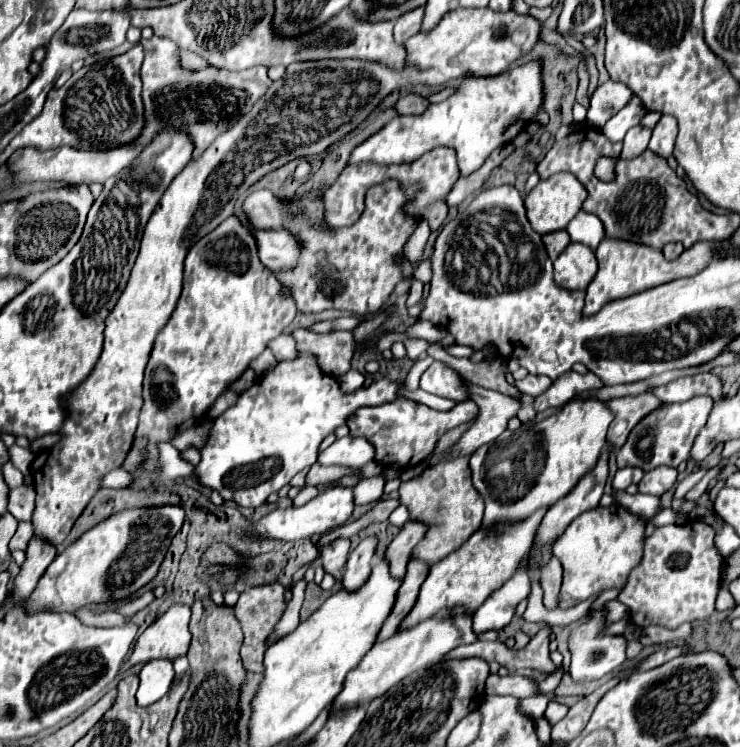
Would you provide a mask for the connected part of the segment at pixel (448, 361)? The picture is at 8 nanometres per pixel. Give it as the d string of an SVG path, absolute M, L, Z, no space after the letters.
M430 344L428 350L426 350L434 360L442 362L444 366L456 370L462 378L466 378L468 382L472 384L480 384L488 390L496 390L496 392L502 392L506 396L514 396L514 394L520 394L518 388L510 386L504 378L504 374L500 372L502 368L502 360L496 358L494 362L480 362L480 364L474 364L470 362L468 358L454 358L450 354L446 354L442 350L442 344Z

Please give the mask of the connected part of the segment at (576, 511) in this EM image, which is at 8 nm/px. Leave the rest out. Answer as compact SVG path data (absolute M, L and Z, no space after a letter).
M608 452L600 454L596 466L590 472L586 472L586 476L582 476L578 484L546 512L538 528L534 546L554 542L576 516L596 508L604 494L606 482L608 482Z

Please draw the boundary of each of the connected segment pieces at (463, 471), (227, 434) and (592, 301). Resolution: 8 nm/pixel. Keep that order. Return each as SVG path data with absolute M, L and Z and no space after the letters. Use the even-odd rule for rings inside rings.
M460 456L452 462L442 462L436 468L424 470L422 476L402 482L400 500L410 510L412 520L428 520L428 524L432 524L428 536L416 546L416 552L412 554L426 564L436 564L450 552L458 550L470 538L470 534L482 526L484 500L476 488L472 488L468 456Z
M304 352L300 358L280 362L274 370L256 378L256 382L240 394L238 402L214 420L200 448L202 460L194 468L194 474L202 486L220 492L224 500L232 500L244 508L262 506L272 492L278 492L290 478L318 460L322 440L342 426L356 408L380 406L398 398L408 398L434 410L452 410L452 406L456 406L454 400L438 398L422 390L408 390L388 378L374 380L370 386L344 394L336 380L318 368L316 358Z
M604 236L604 240L598 244L596 258L598 258L598 272L596 272L594 280L590 282L590 286L586 288L586 306L584 306L586 316L596 314L608 300L618 300L618 298L654 288L664 282L672 282L676 278L694 276L700 268L708 266L708 262L710 262L708 260L708 244L696 244L696 248L690 248L676 260L668 262L662 256L662 250L648 248L638 242L608 238L608 236Z

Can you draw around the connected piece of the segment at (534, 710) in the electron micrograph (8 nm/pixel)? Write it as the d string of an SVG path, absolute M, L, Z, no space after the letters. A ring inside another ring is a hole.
M538 694L538 696L530 696L530 698L524 698L520 700L520 706L522 706L522 712L530 718L540 718L548 706L548 696L544 694Z

